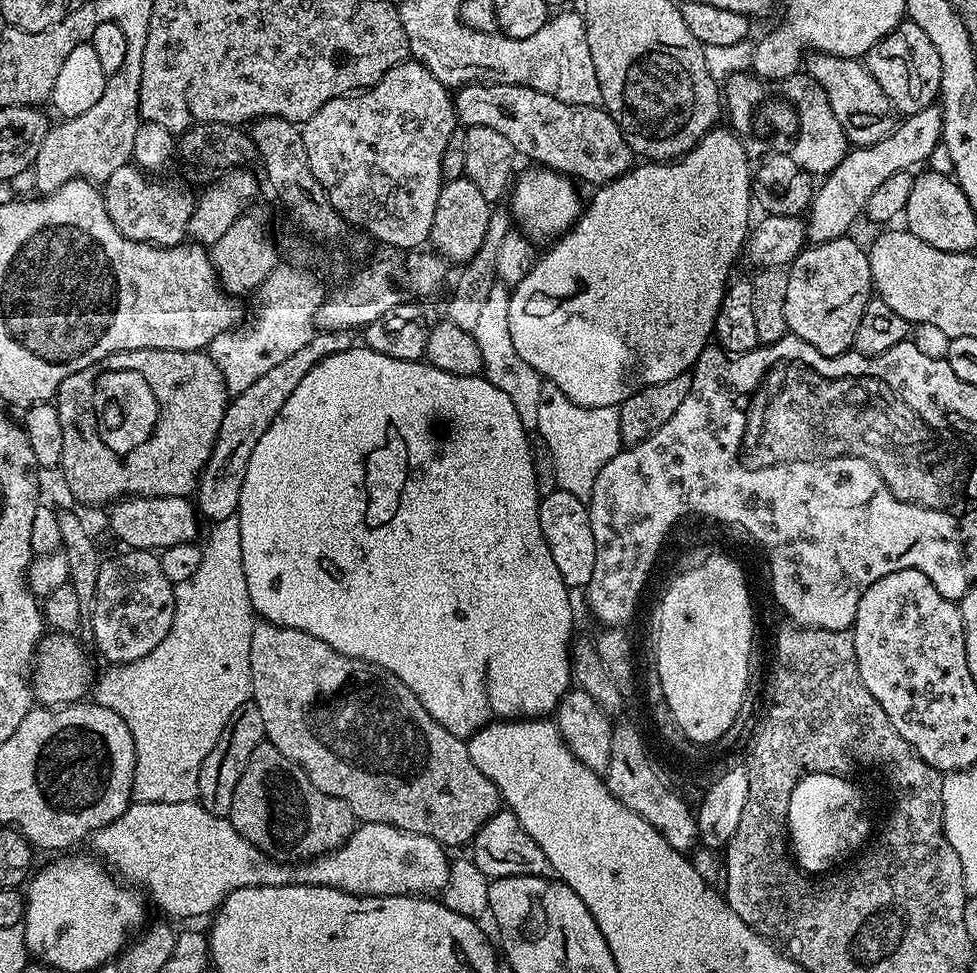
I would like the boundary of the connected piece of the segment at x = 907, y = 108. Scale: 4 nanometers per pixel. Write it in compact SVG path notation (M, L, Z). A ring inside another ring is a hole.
M911 18L905 19L889 36L884 36L868 52L866 57L868 73L882 86L886 98L900 114L921 112L923 108L933 107L940 94L942 82L942 58L934 50L934 42L926 38L926 30Z

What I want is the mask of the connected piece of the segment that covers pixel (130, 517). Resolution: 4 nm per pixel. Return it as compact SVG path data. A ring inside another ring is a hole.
M129 496L121 498L111 505L112 521L108 528L124 543L123 547L137 552L159 553L165 548L173 548L179 544L187 544L195 541L200 532L201 517L198 509L189 497L186 496Z

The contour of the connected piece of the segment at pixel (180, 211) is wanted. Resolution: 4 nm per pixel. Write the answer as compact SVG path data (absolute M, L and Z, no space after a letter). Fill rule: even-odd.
M132 162L118 166L118 170L114 170L114 174L104 180L102 195L110 222L114 222L116 229L126 239L154 244L158 248L172 248L185 239L197 201L195 195L191 196L186 189L176 184L159 184L156 178L149 178Z

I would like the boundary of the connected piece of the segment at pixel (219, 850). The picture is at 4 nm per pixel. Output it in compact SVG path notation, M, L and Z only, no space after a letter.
M196 800L190 802L133 802L114 822L93 832L90 837L91 851L117 877L146 893L168 916L208 916L219 909L220 904L234 890L261 888L262 886L286 886L305 884L337 888L351 892L353 896L418 896L425 898L443 893L448 881L448 865L445 845L429 836L403 832L389 824L361 823L352 831L351 838L341 848L333 848L322 856L301 859L291 868L291 863L273 860L258 846L254 846L238 830L234 830L227 816L215 816Z

